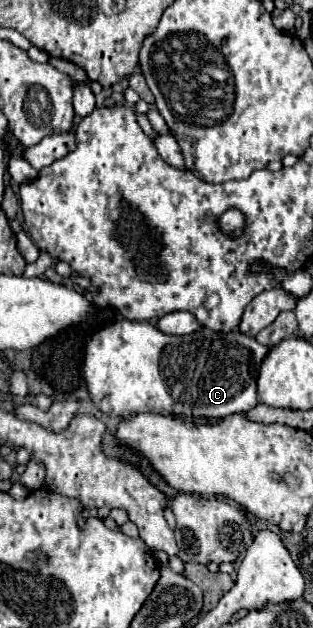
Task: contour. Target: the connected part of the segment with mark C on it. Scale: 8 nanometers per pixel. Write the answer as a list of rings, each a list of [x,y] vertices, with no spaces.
[[[119,320],[89,338],[85,344],[81,372],[93,404],[109,416],[125,418],[141,412],[153,412],[183,418],[223,418],[233,412],[249,412],[257,406],[257,376],[267,350],[267,346],[241,334],[239,330],[213,332],[203,328],[201,332],[171,336],[159,332],[151,322]]]

